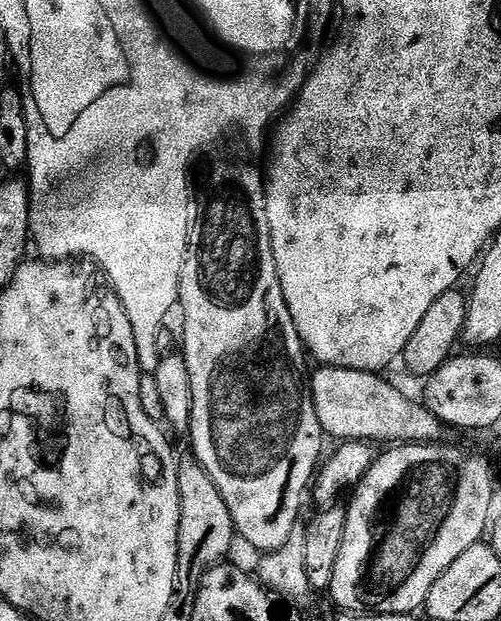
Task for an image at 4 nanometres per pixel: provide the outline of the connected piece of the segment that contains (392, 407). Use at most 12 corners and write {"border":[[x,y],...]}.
{"border":[[319,367],[312,403],[325,435],[420,444],[427,406],[379,373]]}

